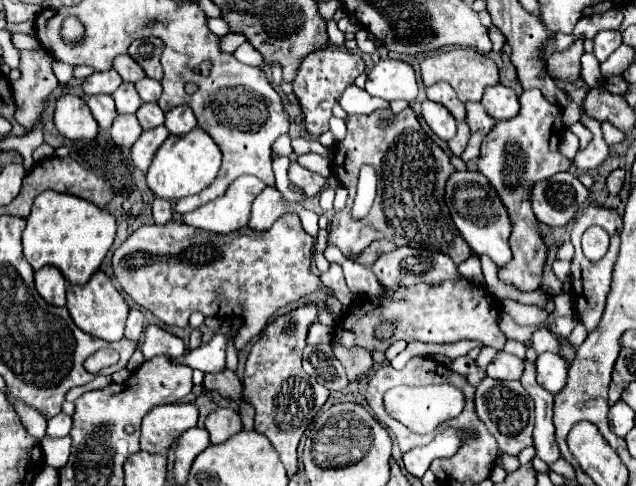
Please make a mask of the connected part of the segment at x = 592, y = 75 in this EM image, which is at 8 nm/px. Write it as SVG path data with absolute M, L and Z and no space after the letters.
M584 54L582 56L582 70L580 70L580 78L588 88L594 88L600 84L600 62L592 56L592 54Z

